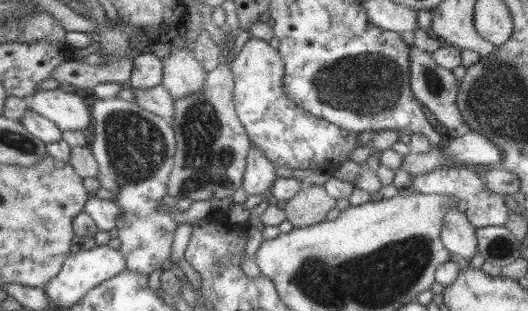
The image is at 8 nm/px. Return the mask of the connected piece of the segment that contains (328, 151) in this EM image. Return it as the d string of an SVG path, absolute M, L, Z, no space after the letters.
M250 35L239 51L229 66L234 80L234 110L249 141L267 158L268 162L271 162L275 168L280 166L292 169L323 168L332 172L342 162L354 158L356 151L361 148L357 142L359 132L341 129L335 124L312 116L309 112L304 112L284 94L282 89L283 62L276 49L270 47L264 39Z

